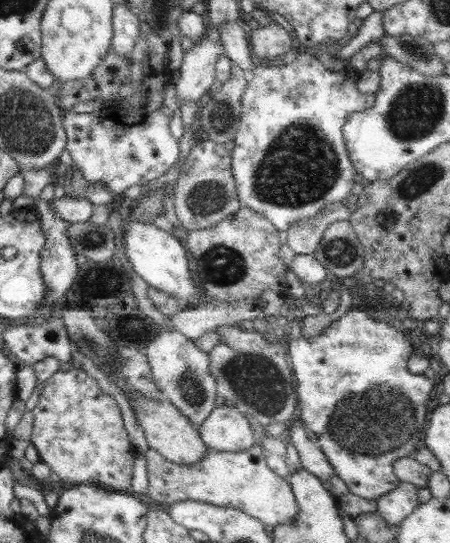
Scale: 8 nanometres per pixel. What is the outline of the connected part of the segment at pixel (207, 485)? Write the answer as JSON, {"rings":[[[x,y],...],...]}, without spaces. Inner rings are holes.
{"rings":[[[252,446],[241,452],[221,452],[209,448],[205,458],[191,466],[179,466],[169,462],[162,454],[149,448],[144,454],[149,488],[145,500],[153,500],[158,506],[194,500],[210,505],[233,507],[269,526],[292,522],[297,516],[297,499],[291,483],[273,472],[265,462],[261,446]]]}

